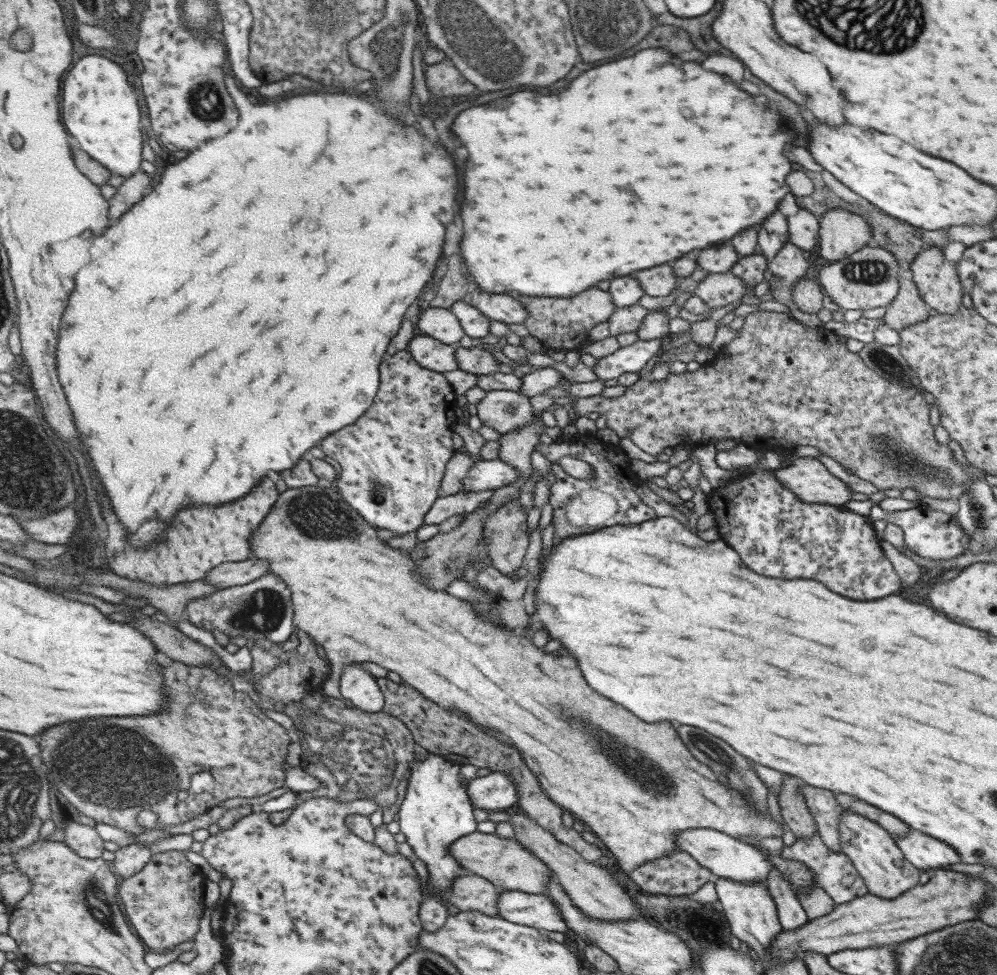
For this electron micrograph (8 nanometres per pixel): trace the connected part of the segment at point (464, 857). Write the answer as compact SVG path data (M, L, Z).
M474 832L464 836L453 844L453 855L458 857L462 867L471 874L490 880L495 886L505 891L519 891L535 894L546 894L547 883L550 883L551 872L534 853L513 838L503 838L494 833Z

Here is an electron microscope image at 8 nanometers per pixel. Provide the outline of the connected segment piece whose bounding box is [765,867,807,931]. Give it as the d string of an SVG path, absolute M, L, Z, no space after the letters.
M771 867L765 883L772 896L782 930L794 931L804 925L807 922L805 913L790 884L784 879L784 874L778 868Z

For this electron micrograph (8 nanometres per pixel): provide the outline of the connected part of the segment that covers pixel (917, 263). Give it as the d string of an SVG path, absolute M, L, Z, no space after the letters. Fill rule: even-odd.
M939 247L921 249L911 261L910 271L911 281L929 309L955 314L962 306L964 289L956 274L956 263L947 260Z

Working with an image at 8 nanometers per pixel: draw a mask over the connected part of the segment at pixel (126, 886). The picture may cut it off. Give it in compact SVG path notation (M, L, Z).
M175 850L153 855L149 864L141 872L123 879L119 892L123 897L124 911L127 912L128 919L131 920L131 924L139 933L139 936L142 936L149 951L163 954L172 950L175 946L183 944L183 942L197 939L202 916L206 909L205 882L206 873L204 870L193 864L187 858L186 852Z

